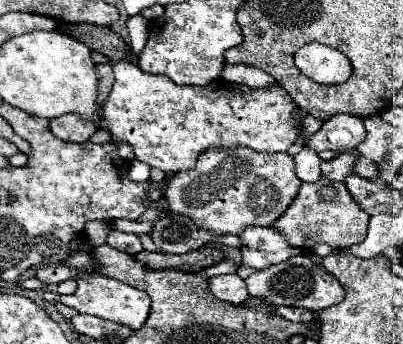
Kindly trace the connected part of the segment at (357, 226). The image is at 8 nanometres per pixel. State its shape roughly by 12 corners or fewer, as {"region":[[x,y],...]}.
{"region":[[304,182],[274,224],[292,246],[360,244],[370,216],[342,182]]}

